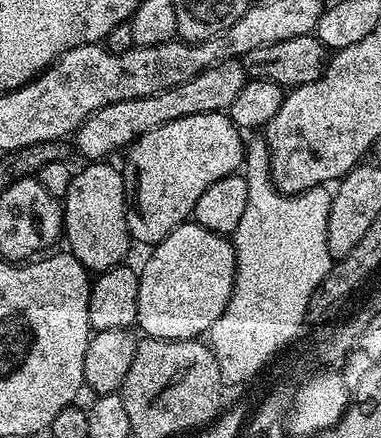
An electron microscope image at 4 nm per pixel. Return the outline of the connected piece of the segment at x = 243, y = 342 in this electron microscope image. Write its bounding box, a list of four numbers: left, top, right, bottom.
[207,138,335,386]

